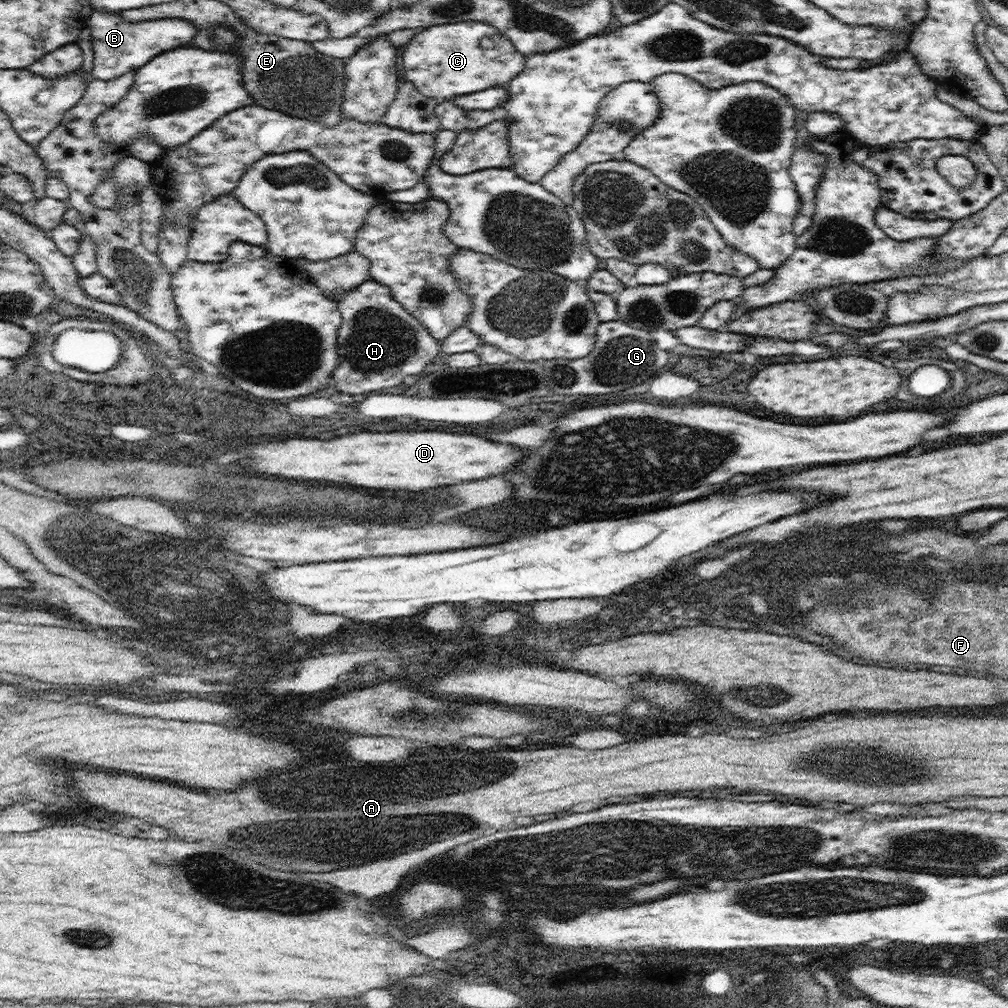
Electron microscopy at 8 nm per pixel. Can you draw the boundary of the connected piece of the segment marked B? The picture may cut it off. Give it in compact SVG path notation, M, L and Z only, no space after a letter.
M91 12L87 27L92 33L94 79L112 80L127 72L136 71L152 58L169 50L195 46L196 27L183 18L164 18L134 22L126 20L120 13Z

